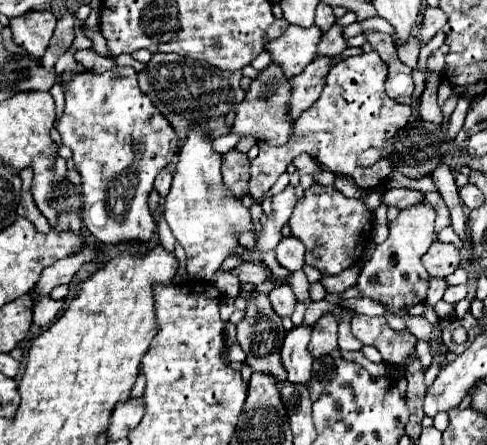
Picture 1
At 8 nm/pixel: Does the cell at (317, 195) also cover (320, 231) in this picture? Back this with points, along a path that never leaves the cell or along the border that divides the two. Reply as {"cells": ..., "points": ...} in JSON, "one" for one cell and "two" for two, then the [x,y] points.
{"cells":"one","points":[[304,215]]}

